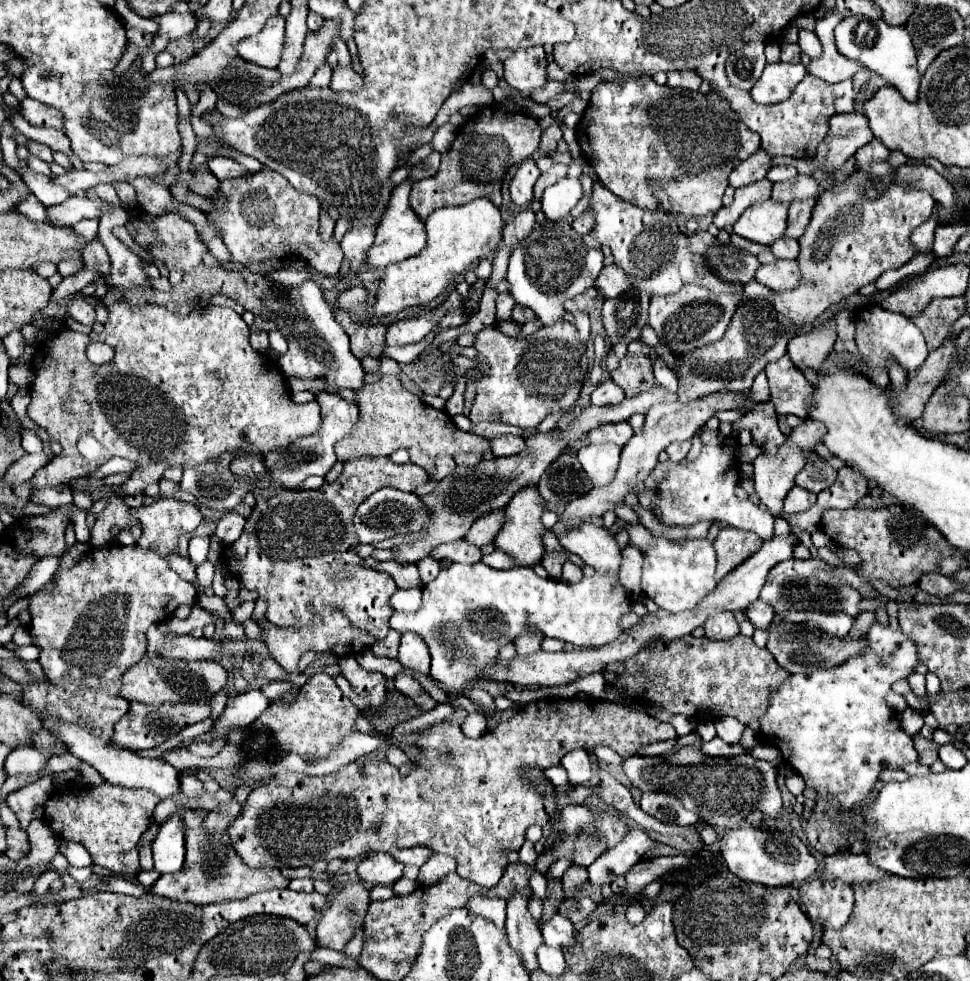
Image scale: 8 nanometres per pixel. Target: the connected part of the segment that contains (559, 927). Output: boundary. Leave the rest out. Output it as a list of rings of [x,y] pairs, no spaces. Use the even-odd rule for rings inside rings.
[[[556,912],[546,924],[542,924],[544,942],[556,948],[568,948],[574,944],[574,924],[560,912]]]

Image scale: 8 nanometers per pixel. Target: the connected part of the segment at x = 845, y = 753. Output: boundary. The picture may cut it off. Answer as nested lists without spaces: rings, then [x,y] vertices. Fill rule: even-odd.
[[[874,620],[868,628],[866,640],[868,646],[864,654],[852,656],[840,666],[816,668],[808,674],[788,676],[786,682],[770,694],[770,706],[760,718],[762,736],[766,736],[784,758],[788,750],[786,760],[806,780],[806,786],[812,786],[820,798],[838,798],[844,810],[862,806],[860,802],[868,798],[878,774],[884,768],[902,768],[918,758],[912,736],[902,730],[898,718],[894,718],[894,710],[886,704],[886,694],[892,690],[892,684],[914,672],[914,666],[918,664],[918,648],[900,628],[892,630],[890,624],[880,624],[878,620]]]

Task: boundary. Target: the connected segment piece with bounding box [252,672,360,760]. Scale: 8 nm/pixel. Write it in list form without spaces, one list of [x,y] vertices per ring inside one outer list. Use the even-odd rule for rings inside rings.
[[[316,672],[316,674],[310,676],[310,680],[300,688],[300,694],[298,694],[298,698],[296,698],[292,704],[288,704],[288,702],[272,702],[272,704],[264,710],[264,714],[252,724],[252,728],[270,732],[270,734],[274,736],[274,740],[276,740],[280,746],[288,748],[290,752],[296,752],[296,754],[300,754],[300,756],[310,756],[312,760],[320,760],[320,758],[324,758],[328,752],[332,752],[332,750],[342,742],[344,736],[348,736],[348,734],[354,732],[354,720],[358,718],[358,714],[360,714],[360,712],[354,708],[354,704],[350,702],[350,698],[346,698],[346,696],[340,692],[340,688],[338,688],[338,684],[334,682],[334,678],[330,678],[330,676],[324,674],[324,672]]]

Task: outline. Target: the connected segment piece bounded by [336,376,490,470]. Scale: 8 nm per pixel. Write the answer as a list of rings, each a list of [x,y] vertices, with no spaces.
[[[382,376],[378,382],[364,384],[356,394],[360,410],[356,428],[340,444],[336,444],[338,462],[362,458],[362,456],[390,456],[398,448],[410,450],[412,464],[432,470],[438,454],[456,456],[460,452],[486,452],[490,450],[488,440],[476,434],[462,432],[454,426],[452,418],[444,410],[436,410],[424,404],[416,394],[408,392],[398,376]]]

